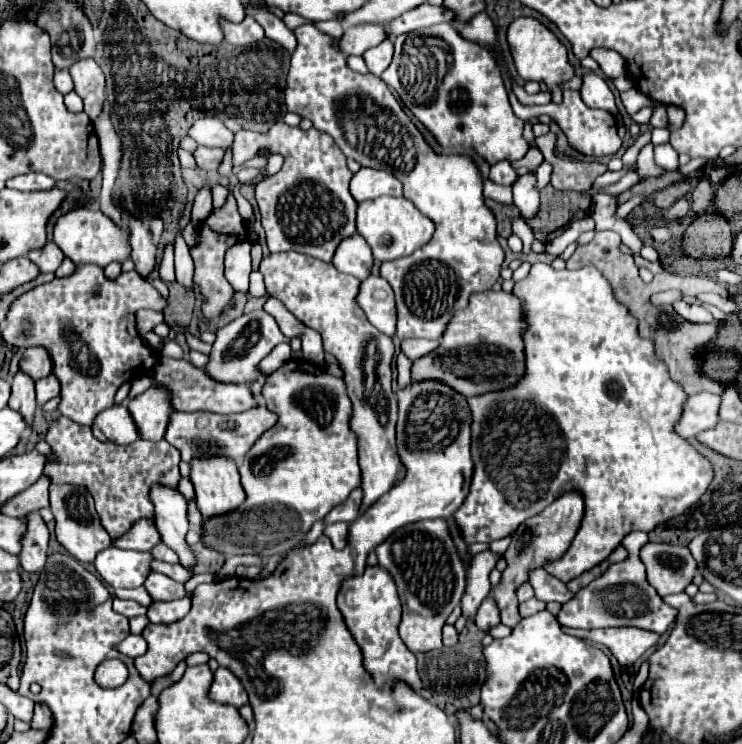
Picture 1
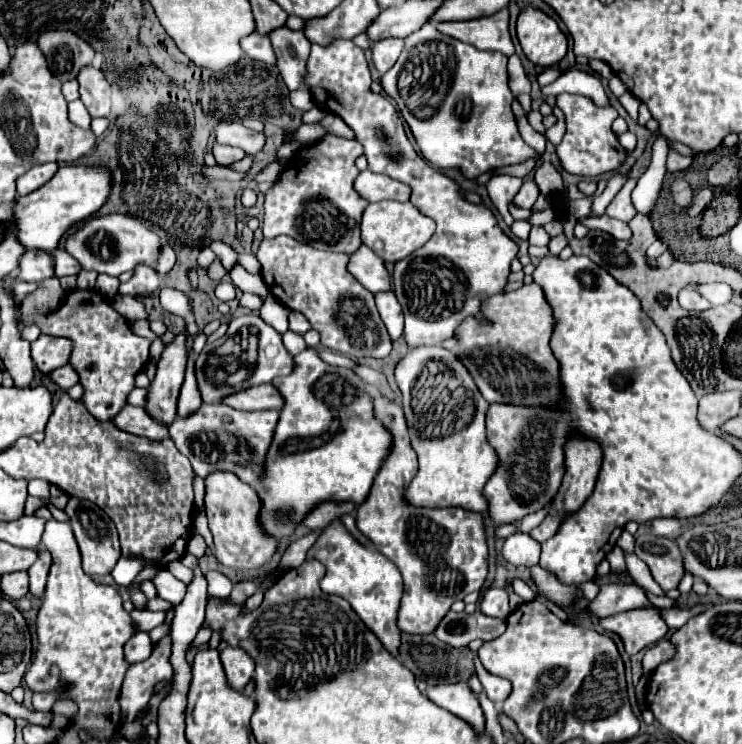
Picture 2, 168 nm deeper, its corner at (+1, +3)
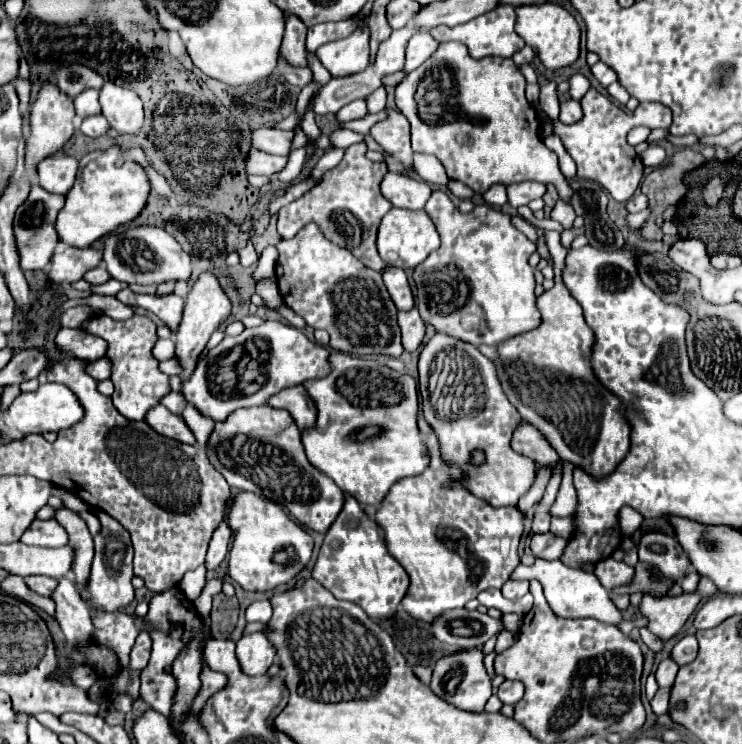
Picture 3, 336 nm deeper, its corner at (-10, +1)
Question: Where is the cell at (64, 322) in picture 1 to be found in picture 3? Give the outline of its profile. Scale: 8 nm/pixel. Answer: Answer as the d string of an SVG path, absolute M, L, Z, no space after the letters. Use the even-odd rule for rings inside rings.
M98 314L82 324L82 330L96 334L108 342L108 358L112 360L112 382L114 382L114 406L128 420L144 420L146 412L160 404L160 400L170 394L170 382L158 368L158 360L152 356L152 346L156 342L156 326L146 316L132 316L128 320L116 322L104 314Z

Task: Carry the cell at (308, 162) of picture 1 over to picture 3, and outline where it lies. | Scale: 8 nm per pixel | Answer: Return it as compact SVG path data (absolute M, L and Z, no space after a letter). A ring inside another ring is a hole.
M364 142L352 144L346 150L344 160L334 170L326 172L324 180L318 186L314 186L308 194L278 212L278 234L282 238L292 238L300 228L304 228L304 224L314 222L320 226L324 236L328 236L328 240L334 240L334 244L348 248L368 268L384 272L388 264L380 258L376 250L376 234L382 216L392 208L392 204L380 192L380 182L386 174L388 166L384 160L372 162L366 158Z

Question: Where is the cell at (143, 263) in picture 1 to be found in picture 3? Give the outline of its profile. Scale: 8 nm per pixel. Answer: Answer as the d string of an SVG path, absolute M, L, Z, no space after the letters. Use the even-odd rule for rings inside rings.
M124 288L116 294L116 298L126 304L126 306L140 306L144 310L154 312L174 334L180 320L182 320L182 308L184 308L184 298L176 296L176 294L168 294L168 296L148 296L148 294L134 294L130 288Z

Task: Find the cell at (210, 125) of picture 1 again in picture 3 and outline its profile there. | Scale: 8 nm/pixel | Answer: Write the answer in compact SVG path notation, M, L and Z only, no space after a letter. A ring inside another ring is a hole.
M260 128L252 134L254 148L266 152L266 154L278 154L288 156L292 150L294 130L276 130L276 128Z

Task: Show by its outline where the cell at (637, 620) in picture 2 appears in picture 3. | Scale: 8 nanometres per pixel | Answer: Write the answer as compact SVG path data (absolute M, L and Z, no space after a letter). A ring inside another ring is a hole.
M700 576L698 588L694 592L682 592L680 596L668 596L662 600L644 596L640 610L650 620L648 630L652 630L662 640L670 640L686 624L690 614L698 608L700 600L712 598L716 592L718 592L716 584Z

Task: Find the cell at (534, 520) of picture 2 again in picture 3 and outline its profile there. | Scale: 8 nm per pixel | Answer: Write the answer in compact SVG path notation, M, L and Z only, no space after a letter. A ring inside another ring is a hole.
M564 462L564 476L562 476L562 486L558 492L556 502L550 508L550 516L570 516L576 512L576 490L572 484L572 462Z

